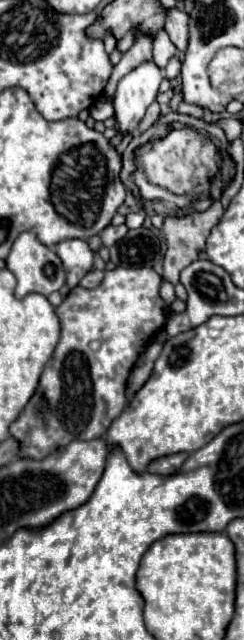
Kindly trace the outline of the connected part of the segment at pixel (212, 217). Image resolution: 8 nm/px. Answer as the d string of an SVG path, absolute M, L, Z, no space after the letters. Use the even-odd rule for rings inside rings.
M214 201L212 207L204 213L192 213L184 219L168 217L164 219L162 233L166 237L166 255L164 255L164 279L172 285L178 283L180 271L198 259L198 253L206 247L206 237L212 227L216 227L222 219L222 205Z

